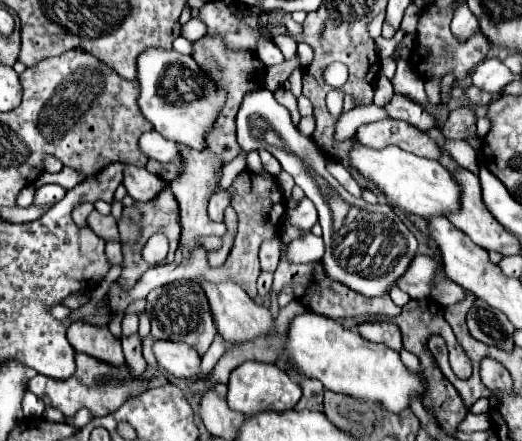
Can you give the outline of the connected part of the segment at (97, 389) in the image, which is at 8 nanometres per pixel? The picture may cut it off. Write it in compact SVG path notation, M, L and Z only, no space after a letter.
M77 354L75 360L77 360L77 372L69 380L53 380L53 378L47 378L41 374L37 374L35 378L29 380L29 390L33 394L37 394L45 402L45 406L59 408L65 414L65 418L73 418L77 414L77 410L81 410L81 408L87 408L93 416L107 416L111 412L115 412L123 402L143 394L149 388L149 380L135 378L129 372L127 364L111 366L111 364L95 360L93 356L87 356L87 354Z

